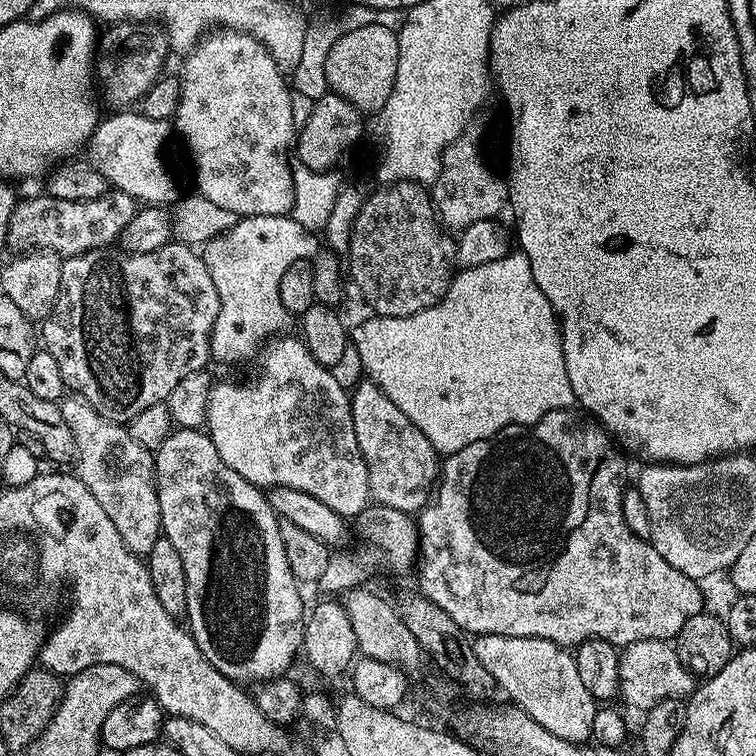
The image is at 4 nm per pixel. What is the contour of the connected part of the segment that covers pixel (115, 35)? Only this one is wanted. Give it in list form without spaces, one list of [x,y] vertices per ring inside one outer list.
[[[116,22],[109,28],[112,29],[105,36],[103,33],[98,40],[98,55],[94,60],[94,80],[102,93],[103,103],[105,105],[108,103],[112,110],[124,110],[142,101],[161,78],[165,71],[164,63],[167,62],[168,56],[170,57],[170,48],[165,43],[165,33],[156,26]]]

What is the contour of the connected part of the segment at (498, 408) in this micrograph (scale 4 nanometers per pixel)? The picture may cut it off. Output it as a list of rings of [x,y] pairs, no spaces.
[[[510,250],[502,258],[494,262],[486,262],[486,266],[465,268],[459,274],[453,275],[452,285],[447,294],[434,306],[422,310],[413,316],[377,316],[369,315],[369,320],[364,320],[356,329],[351,329],[350,344],[354,349],[354,356],[360,359],[360,364],[365,368],[367,379],[373,380],[381,390],[430,438],[430,446],[441,454],[457,452],[479,440],[488,440],[491,436],[500,436],[505,430],[513,426],[531,426],[551,412],[563,412],[573,407],[576,395],[570,386],[570,374],[566,374],[566,358],[564,357],[564,343],[560,337],[560,321],[556,311],[550,306],[550,298],[542,294],[538,282],[534,282],[534,274],[530,270],[530,262],[526,254],[519,250]]]

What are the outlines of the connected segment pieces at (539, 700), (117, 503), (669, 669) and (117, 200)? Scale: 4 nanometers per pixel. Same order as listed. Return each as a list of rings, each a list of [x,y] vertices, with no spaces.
[[[486,634],[472,640],[474,654],[478,654],[478,662],[490,670],[490,678],[496,683],[501,693],[509,696],[515,707],[524,711],[538,726],[546,726],[550,734],[558,734],[558,738],[566,738],[566,742],[583,744],[592,740],[591,727],[594,724],[598,701],[586,690],[582,678],[578,674],[576,657],[567,647],[555,644],[542,638],[518,638],[502,634]]]
[[[75,394],[59,401],[59,406],[62,418],[66,418],[66,426],[70,426],[70,434],[74,434],[76,475],[101,503],[102,510],[117,527],[127,548],[136,555],[147,556],[162,534],[154,453],[146,450],[146,446],[138,446],[125,425],[102,418],[94,406]]]
[[[643,640],[627,645],[620,652],[619,699],[632,708],[647,710],[663,700],[691,697],[694,677],[678,658],[675,647],[667,640]]]
[[[117,190],[109,191],[107,195],[92,198],[89,201],[63,201],[62,198],[47,194],[36,196],[33,200],[21,199],[17,203],[16,209],[10,214],[7,247],[13,248],[11,251],[16,254],[39,250],[41,252],[55,252],[61,258],[81,256],[96,248],[108,248],[112,244],[115,245],[120,239],[122,230],[126,230],[126,226],[130,226],[130,222],[136,217],[137,211],[138,201]]]

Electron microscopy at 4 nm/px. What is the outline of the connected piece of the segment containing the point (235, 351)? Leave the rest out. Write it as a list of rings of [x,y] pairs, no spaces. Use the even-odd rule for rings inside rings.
[[[289,214],[286,216],[245,216],[236,226],[202,245],[202,255],[206,262],[206,270],[210,270],[210,278],[214,278],[214,286],[218,286],[220,310],[212,331],[213,361],[221,360],[224,364],[236,364],[239,360],[248,360],[257,355],[269,340],[281,335],[290,321],[286,306],[282,306],[279,297],[279,283],[282,274],[286,274],[289,266],[299,260],[312,260],[318,251],[317,233],[302,226]]]

